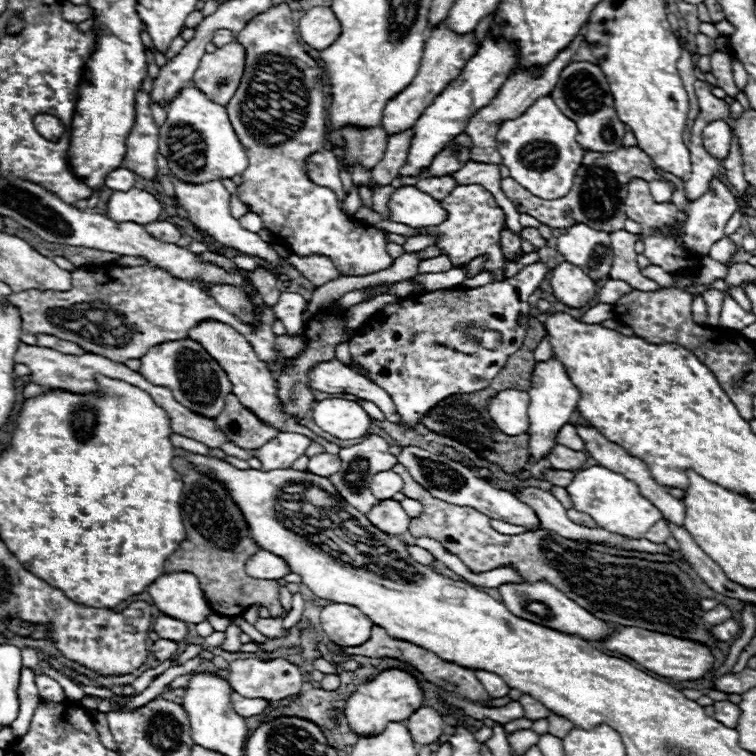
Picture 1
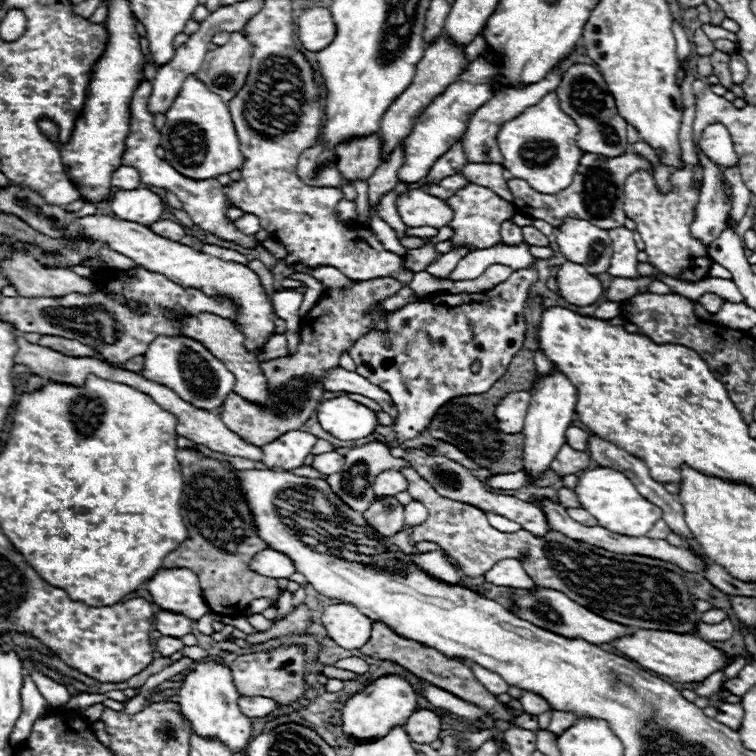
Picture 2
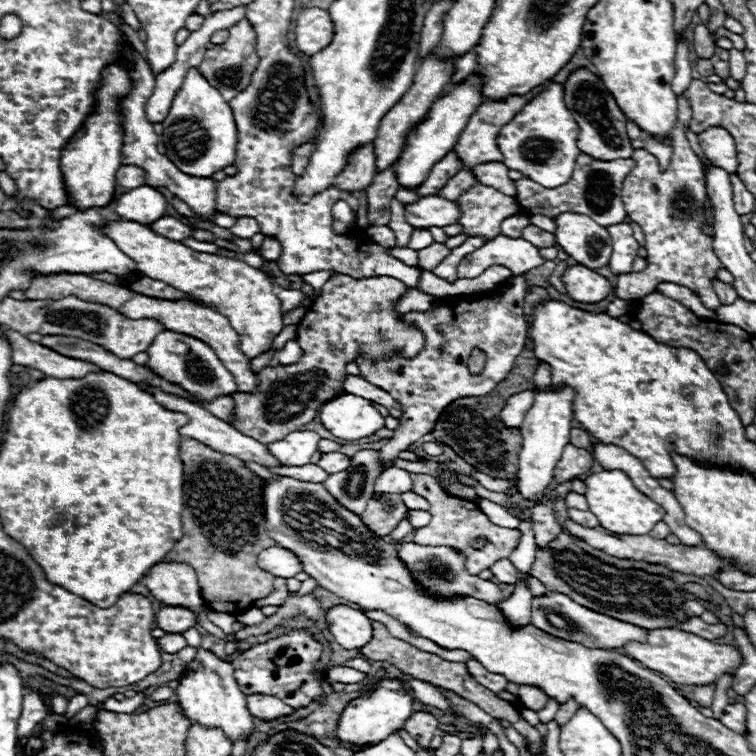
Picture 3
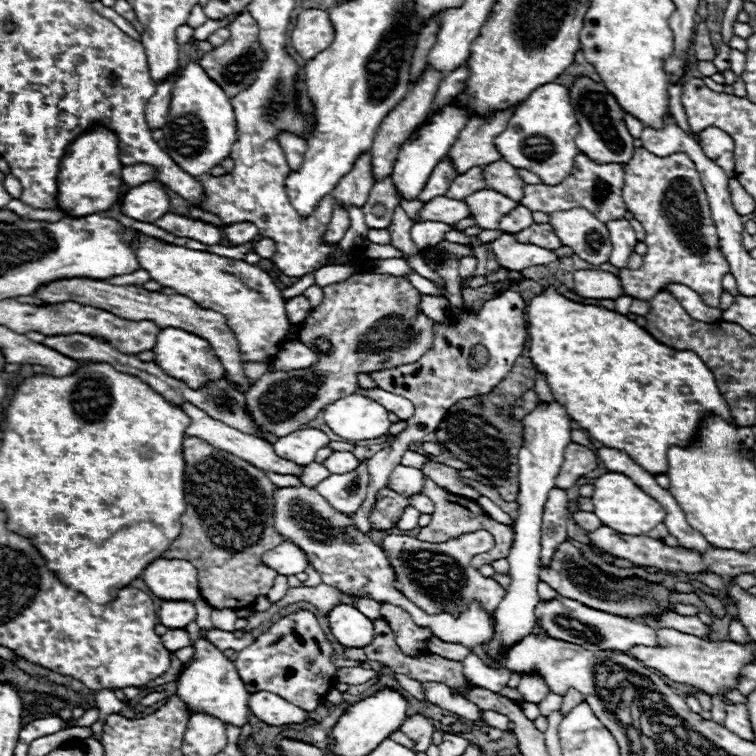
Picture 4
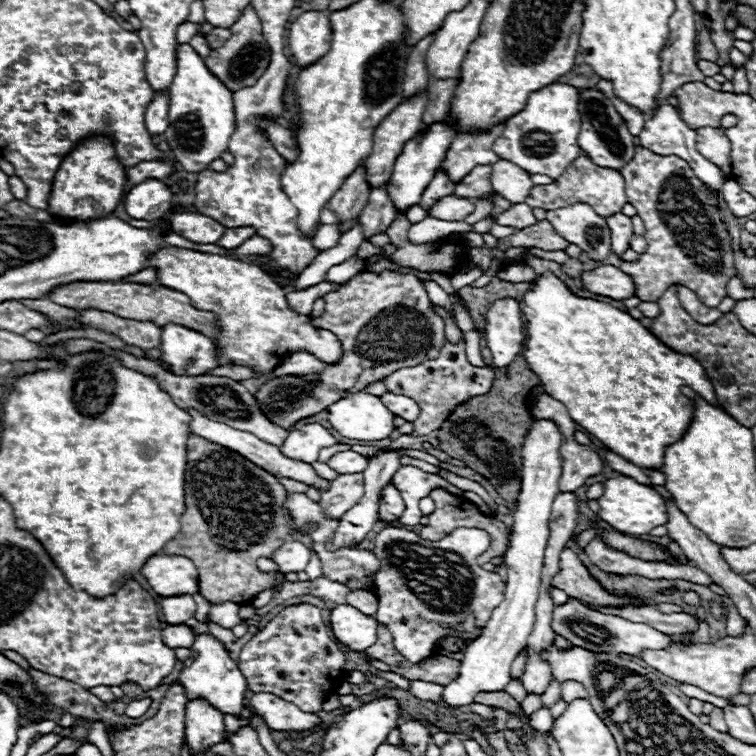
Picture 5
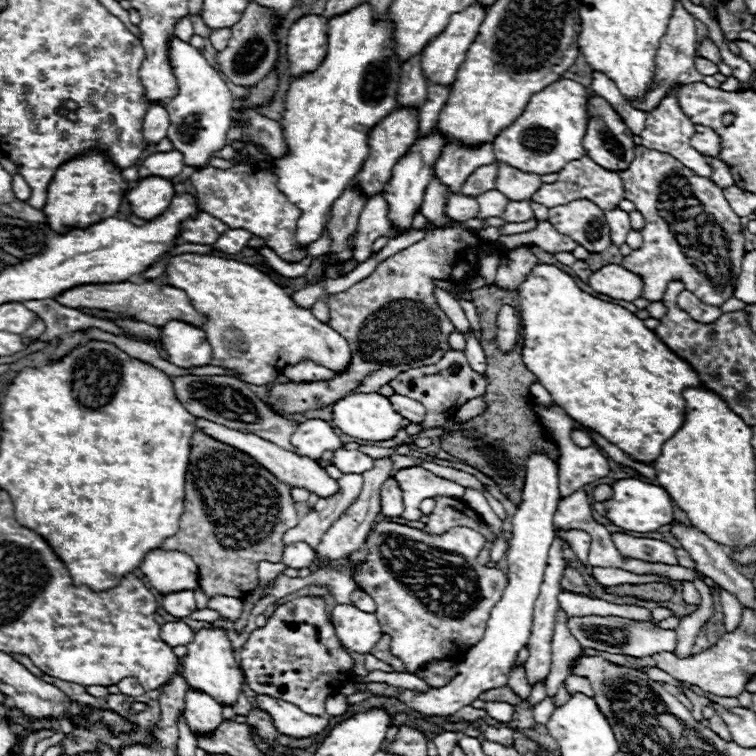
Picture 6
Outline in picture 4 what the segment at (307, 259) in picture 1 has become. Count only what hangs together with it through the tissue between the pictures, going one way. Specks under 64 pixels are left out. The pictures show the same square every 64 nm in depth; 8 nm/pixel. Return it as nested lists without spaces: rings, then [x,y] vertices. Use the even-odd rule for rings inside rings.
[[[354,274],[348,280],[324,286],[324,300],[318,308],[314,308],[302,322],[302,332],[298,334],[300,342],[306,344],[312,350],[312,340],[326,338],[332,344],[330,354],[316,354],[318,362],[310,368],[290,370],[290,372],[266,372],[260,376],[250,390],[244,392],[246,408],[252,420],[256,420],[256,426],[264,432],[270,432],[274,436],[288,436],[288,432],[294,432],[302,424],[316,418],[316,414],[336,402],[340,396],[348,396],[358,386],[356,372],[374,372],[380,368],[394,368],[400,364],[416,362],[424,352],[430,350],[434,330],[432,320],[424,316],[418,306],[418,290],[404,278],[390,276],[390,274]]]

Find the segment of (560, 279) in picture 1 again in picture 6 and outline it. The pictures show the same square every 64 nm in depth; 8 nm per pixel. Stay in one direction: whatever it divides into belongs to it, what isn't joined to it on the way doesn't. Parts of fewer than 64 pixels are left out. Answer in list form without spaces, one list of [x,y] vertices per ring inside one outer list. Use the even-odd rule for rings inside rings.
[[[608,264],[600,270],[596,270],[590,278],[588,284],[592,290],[612,296],[616,300],[626,300],[632,302],[640,298],[642,294],[642,280],[634,272],[624,270],[618,264]]]

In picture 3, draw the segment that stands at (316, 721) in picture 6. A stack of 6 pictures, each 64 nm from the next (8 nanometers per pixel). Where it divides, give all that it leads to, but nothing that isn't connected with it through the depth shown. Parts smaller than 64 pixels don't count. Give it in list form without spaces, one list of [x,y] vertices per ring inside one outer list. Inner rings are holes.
[[[268,694],[246,696],[246,708],[252,716],[262,718],[262,720],[274,720],[278,716],[292,712],[292,708],[288,704],[284,704],[282,700],[278,700],[274,696],[268,696]]]

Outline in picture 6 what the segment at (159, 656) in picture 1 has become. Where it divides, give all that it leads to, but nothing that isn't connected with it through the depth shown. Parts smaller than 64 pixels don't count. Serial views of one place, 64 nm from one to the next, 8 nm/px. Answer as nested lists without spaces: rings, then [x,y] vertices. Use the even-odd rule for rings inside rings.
[[[182,620],[166,622],[166,624],[162,624],[162,630],[160,630],[160,638],[172,648],[190,644],[192,636],[194,636],[194,630],[188,624],[184,624]]]

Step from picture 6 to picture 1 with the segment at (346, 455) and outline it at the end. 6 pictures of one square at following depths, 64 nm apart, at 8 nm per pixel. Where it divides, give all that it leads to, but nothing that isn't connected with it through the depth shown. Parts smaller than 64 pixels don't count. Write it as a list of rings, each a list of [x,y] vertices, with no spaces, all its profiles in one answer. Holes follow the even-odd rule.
[[[316,454],[316,456],[310,456],[310,462],[308,462],[308,472],[316,474],[316,476],[324,476],[324,478],[330,478],[332,474],[336,474],[340,470],[340,458],[334,456],[334,454]]]

